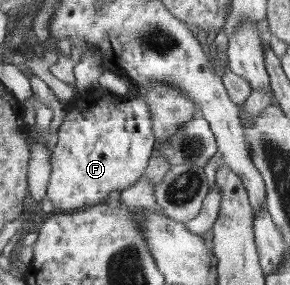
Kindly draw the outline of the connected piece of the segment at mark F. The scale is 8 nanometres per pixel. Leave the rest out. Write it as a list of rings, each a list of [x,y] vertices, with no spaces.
[[[98,88],[94,96],[83,93],[67,103],[67,118],[60,126],[58,142],[52,153],[52,177],[46,198],[50,199],[55,212],[96,208],[104,204],[111,192],[123,191],[135,186],[146,173],[156,146],[150,104],[140,92],[124,96],[112,95],[107,89]]]

